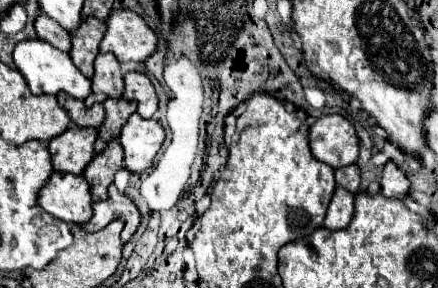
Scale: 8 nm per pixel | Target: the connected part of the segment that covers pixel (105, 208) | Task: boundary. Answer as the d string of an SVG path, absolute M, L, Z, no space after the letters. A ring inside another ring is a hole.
M109 185L109 197L105 201L93 203L93 217L87 223L83 223L81 229L93 233L93 231L103 229L113 219L121 219L125 223L123 233L121 233L123 243L127 243L131 239L131 235L137 231L139 221L141 221L139 211L133 205L133 201L129 197L125 197L123 193L119 193L115 185Z

